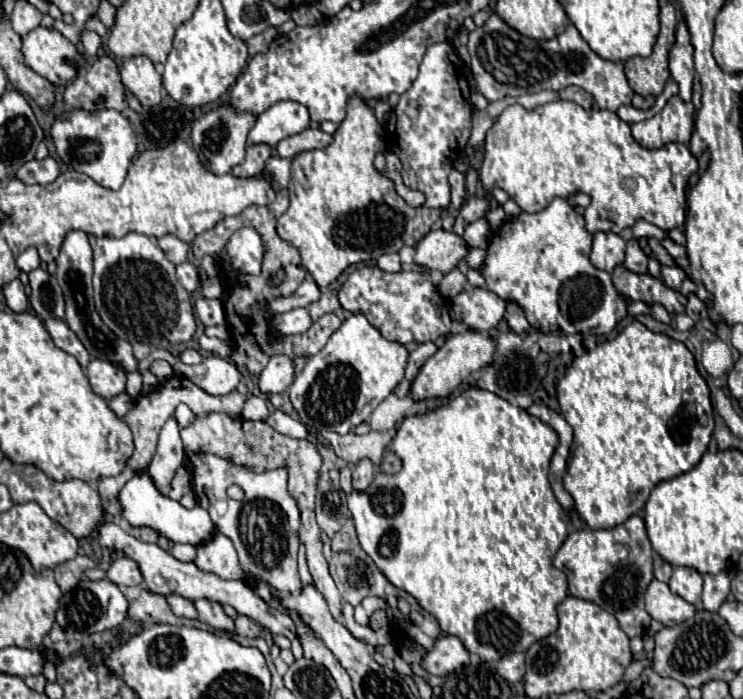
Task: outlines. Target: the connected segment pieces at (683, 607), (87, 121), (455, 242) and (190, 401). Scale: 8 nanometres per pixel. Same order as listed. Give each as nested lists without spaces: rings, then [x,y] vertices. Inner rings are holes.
[[[652,580],[646,588],[646,612],[664,626],[680,624],[694,614],[694,606],[672,594],[666,582]]]
[[[68,110],[64,118],[56,118],[52,124],[52,138],[62,162],[82,174],[88,174],[100,186],[118,190],[126,178],[128,166],[136,154],[136,134],[130,122],[116,110],[104,110],[98,114],[86,110]]]
[[[438,228],[428,232],[428,236],[420,240],[420,244],[416,246],[414,262],[424,268],[448,274],[452,268],[458,266],[458,262],[466,254],[468,254],[468,244],[460,236]]]
[[[172,376],[168,382],[160,384],[160,386],[154,388],[152,392],[142,394],[142,396],[138,398],[138,402],[134,404],[134,408],[122,418],[122,420],[130,426],[130,430],[132,430],[132,434],[134,434],[136,450],[134,450],[132,458],[128,460],[128,464],[126,464],[126,468],[124,468],[124,472],[122,472],[120,476],[116,476],[116,478],[100,478],[100,480],[98,480],[98,494],[100,494],[102,498],[118,498],[120,488],[124,488],[124,484],[126,484],[132,476],[136,476],[136,472],[144,472],[144,470],[148,468],[148,464],[150,464],[150,460],[152,460],[152,454],[154,454],[154,450],[156,450],[158,432],[160,432],[160,428],[166,424],[166,420],[174,414],[174,408],[176,408],[180,402],[184,402],[196,416],[208,416],[208,414],[212,414],[212,412],[224,412],[224,414],[228,414],[228,416],[232,416],[232,418],[240,418],[240,412],[242,412],[242,408],[244,408],[244,400],[246,400],[246,396],[242,396],[238,390],[234,390],[234,392],[230,392],[230,394],[226,394],[226,396],[210,396],[210,394],[206,394],[204,390],[200,390],[196,384],[192,384],[192,382],[190,382],[188,378],[184,378],[184,376]]]

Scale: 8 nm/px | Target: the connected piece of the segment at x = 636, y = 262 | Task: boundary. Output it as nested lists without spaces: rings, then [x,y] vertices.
[[[630,240],[626,246],[626,260],[624,266],[636,274],[644,274],[648,272],[648,256],[642,252],[642,248],[638,246],[636,240]]]

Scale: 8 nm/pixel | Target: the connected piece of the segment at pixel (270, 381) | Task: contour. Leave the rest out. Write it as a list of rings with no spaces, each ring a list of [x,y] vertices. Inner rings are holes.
[[[272,356],[268,366],[262,370],[258,378],[258,386],[262,394],[278,394],[284,392],[294,380],[294,362],[288,356]]]

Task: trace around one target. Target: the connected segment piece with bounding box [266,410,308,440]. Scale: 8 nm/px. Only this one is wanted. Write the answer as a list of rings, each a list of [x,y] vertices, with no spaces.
[[[274,410],[270,416],[268,416],[268,420],[266,420],[276,432],[280,432],[280,434],[284,434],[284,436],[292,436],[292,438],[296,438],[296,440],[300,440],[300,438],[306,438],[306,428],[304,428],[304,424],[296,418],[296,416],[288,416],[288,414],[284,414],[284,412],[278,412],[278,410]]]

